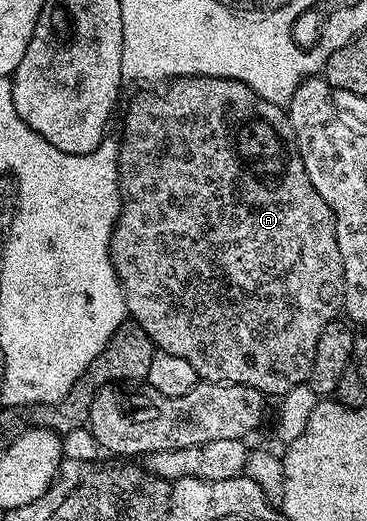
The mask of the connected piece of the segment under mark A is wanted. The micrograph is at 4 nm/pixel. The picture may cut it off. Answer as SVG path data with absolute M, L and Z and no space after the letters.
M235 80L235 90L225 90L221 92L221 96L227 96L229 102L221 100L219 108L199 108L199 106L191 106L185 104L185 100L160 100L156 94L150 96L141 96L129 108L129 113L125 116L125 133L119 136L121 149L119 150L119 178L121 179L121 213L117 219L117 225L113 227L113 237L109 243L109 253L111 254L111 262L115 266L117 276L121 280L121 289L125 291L125 310L131 317L132 323L139 325L143 330L147 330L147 334L151 337L154 345L160 351L167 354L175 354L179 358L187 358L187 362L191 362L191 366L195 366L198 377L202 381L210 384L246 384L255 390L264 392L266 397L282 398L292 390L293 387L306 383L311 374L311 362L315 362L315 346L319 346L319 334L323 334L323 330L332 320L338 319L342 315L343 305L345 303L345 271L343 270L343 258L339 254L339 242L337 241L337 220L333 216L331 206L327 206L327 202L323 202L323 198L319 198L319 194L315 190L315 186L311 184L311 178L307 178L307 170L303 166L303 158L297 149L295 142L295 134L293 127L289 121L288 111L282 105L275 102L267 102L267 98L263 98L259 94L255 94L255 90L251 90L249 85Z

